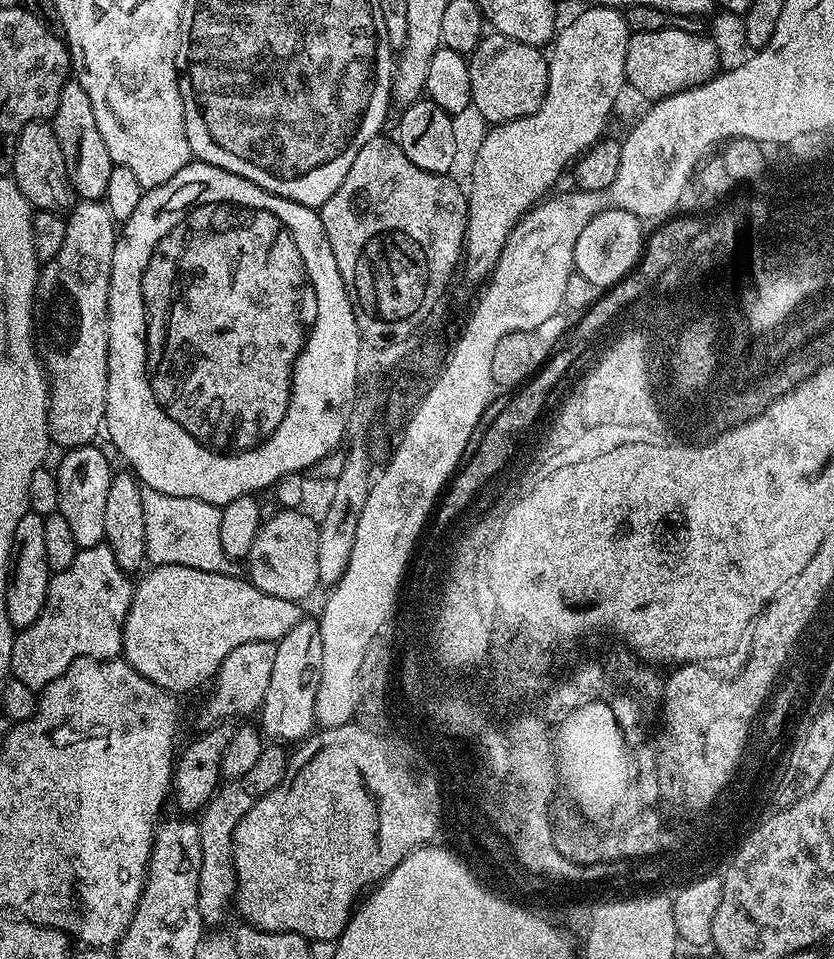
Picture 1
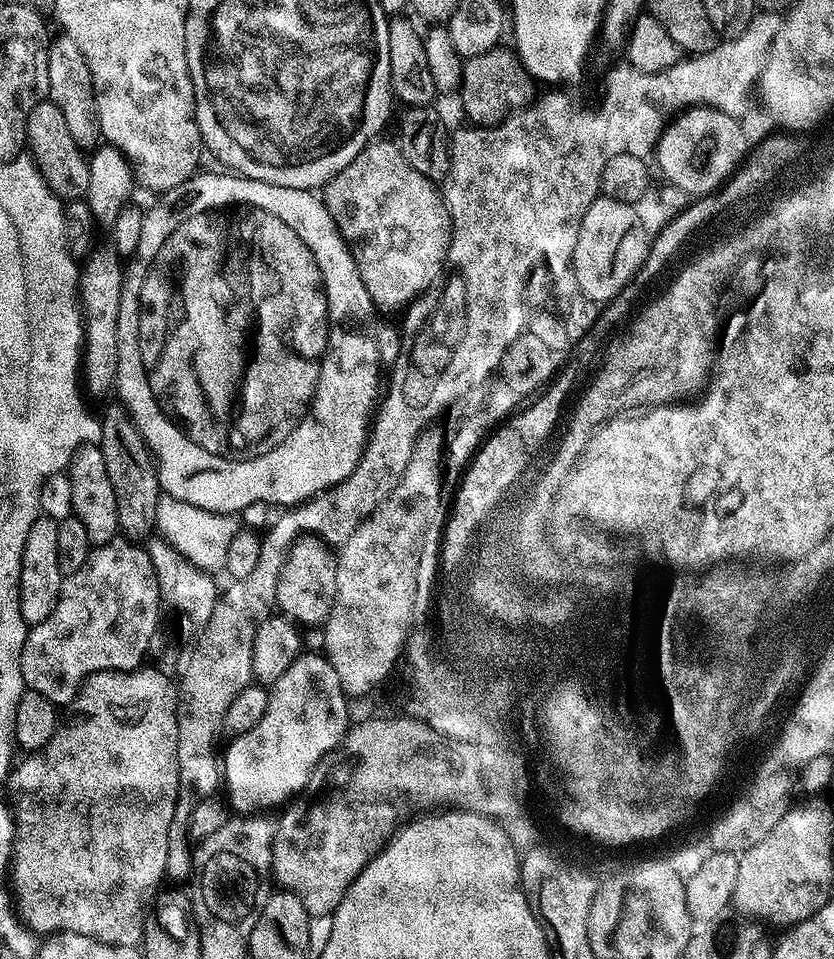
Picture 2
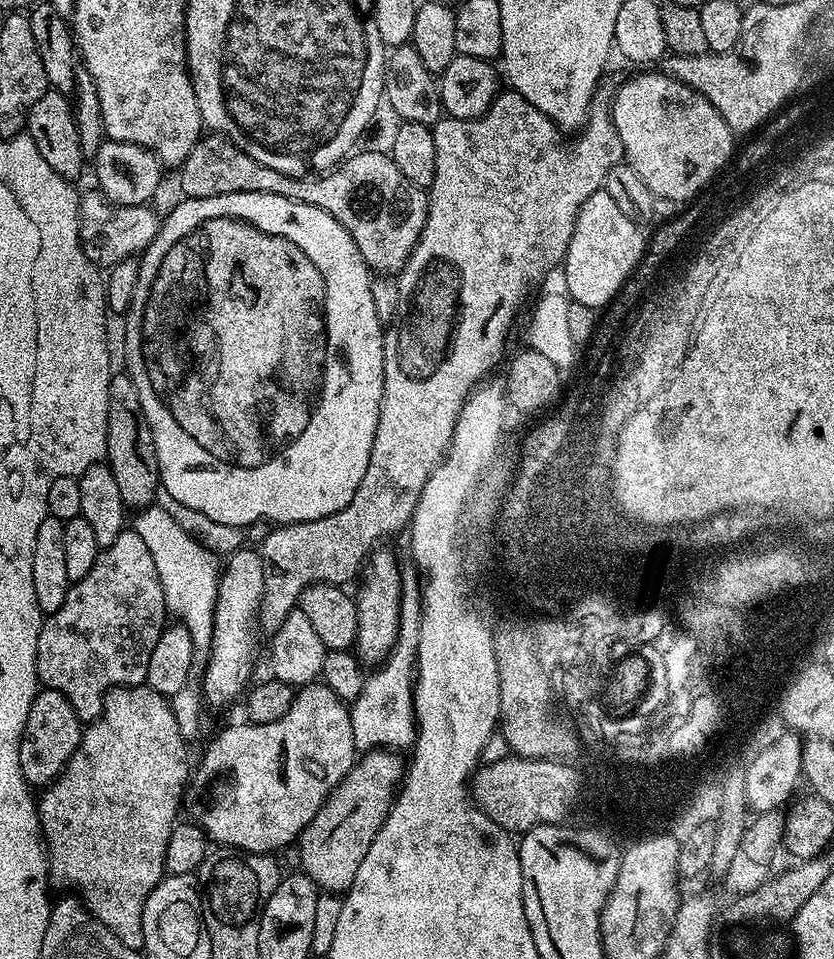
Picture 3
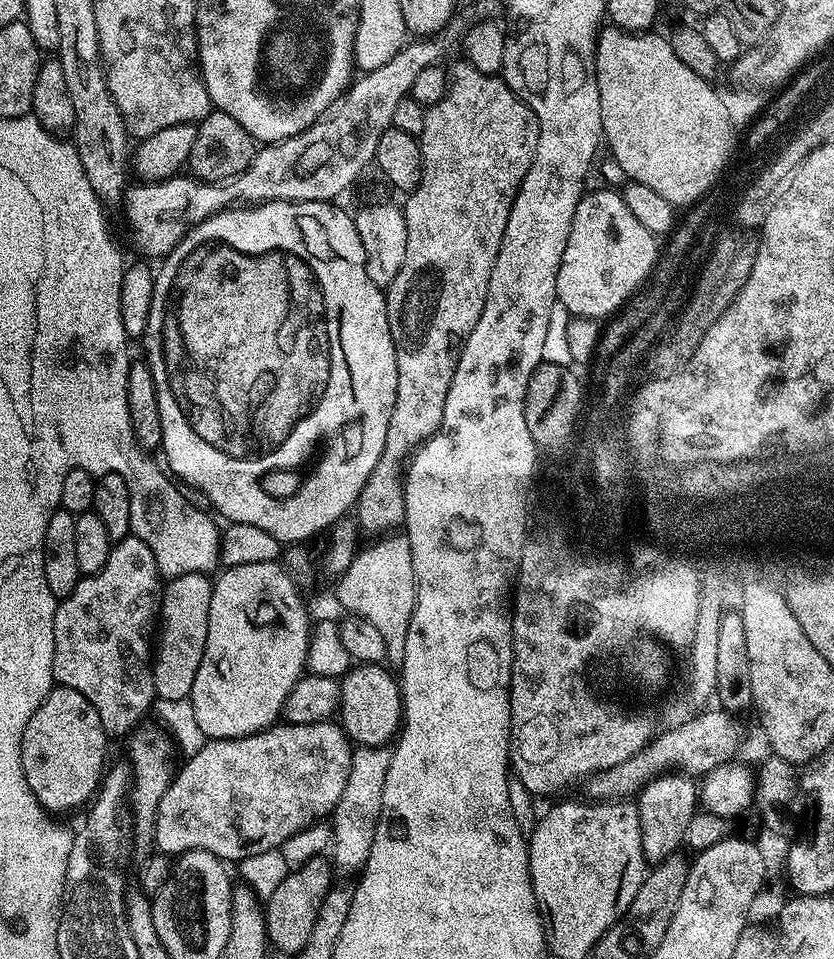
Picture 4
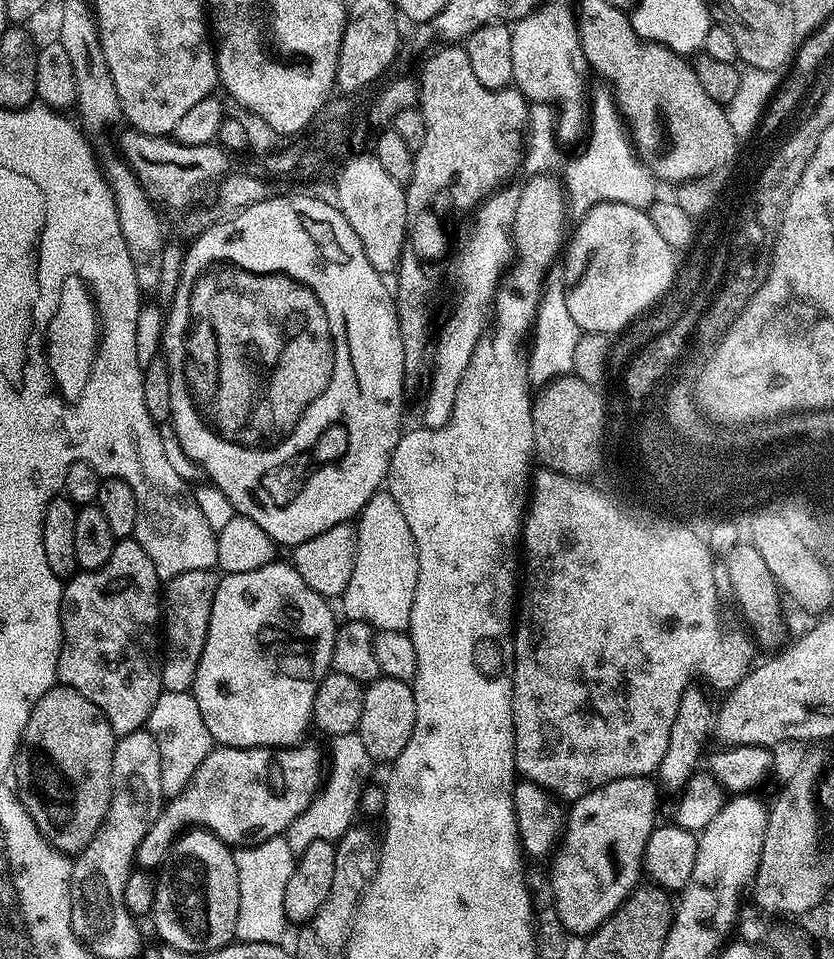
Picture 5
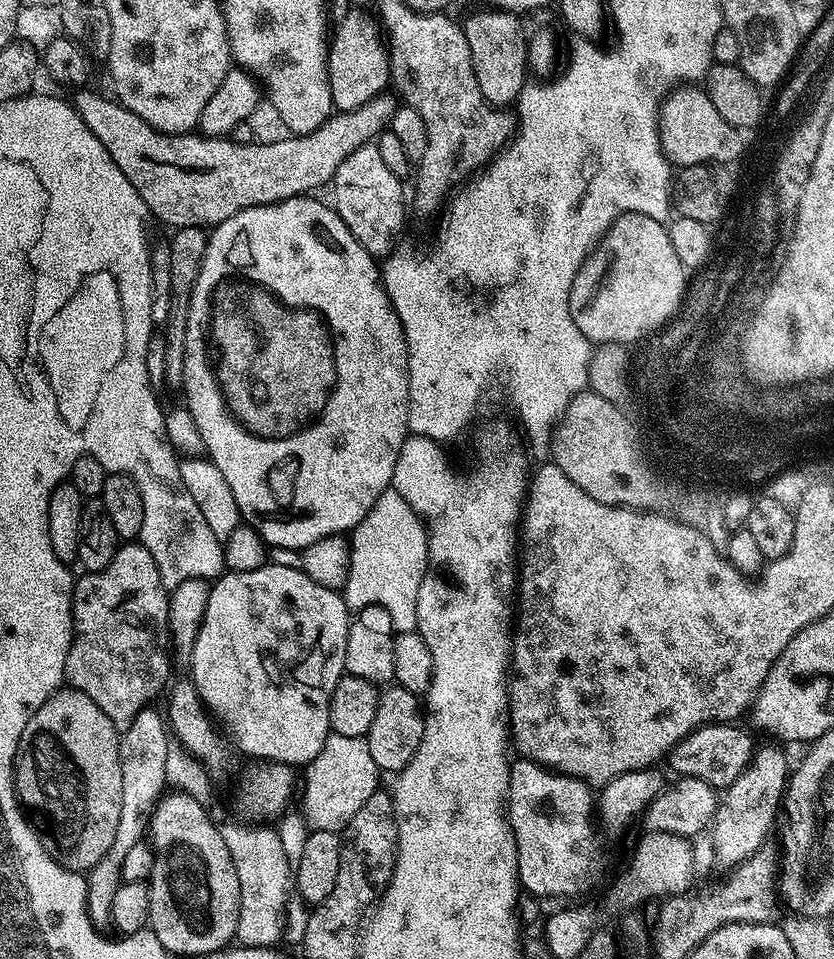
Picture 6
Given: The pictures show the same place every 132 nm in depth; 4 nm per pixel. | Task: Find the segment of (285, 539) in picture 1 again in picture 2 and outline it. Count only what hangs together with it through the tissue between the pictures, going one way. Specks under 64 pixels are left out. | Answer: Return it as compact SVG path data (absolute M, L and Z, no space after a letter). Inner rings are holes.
M303 534L288 547L276 582L275 607L297 625L323 625L336 596L336 561L329 545L318 536Z

